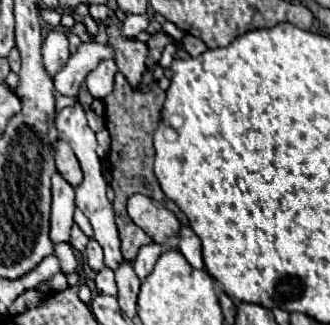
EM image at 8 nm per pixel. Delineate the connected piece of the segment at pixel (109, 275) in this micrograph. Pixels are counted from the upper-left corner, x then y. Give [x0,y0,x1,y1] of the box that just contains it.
[94,267,118,297]

